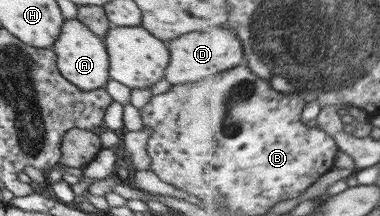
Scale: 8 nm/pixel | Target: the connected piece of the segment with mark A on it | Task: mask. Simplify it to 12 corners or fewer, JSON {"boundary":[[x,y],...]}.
{"boundary":[[77,19],[52,43],[60,75],[80,92],[105,88],[108,53]]}

